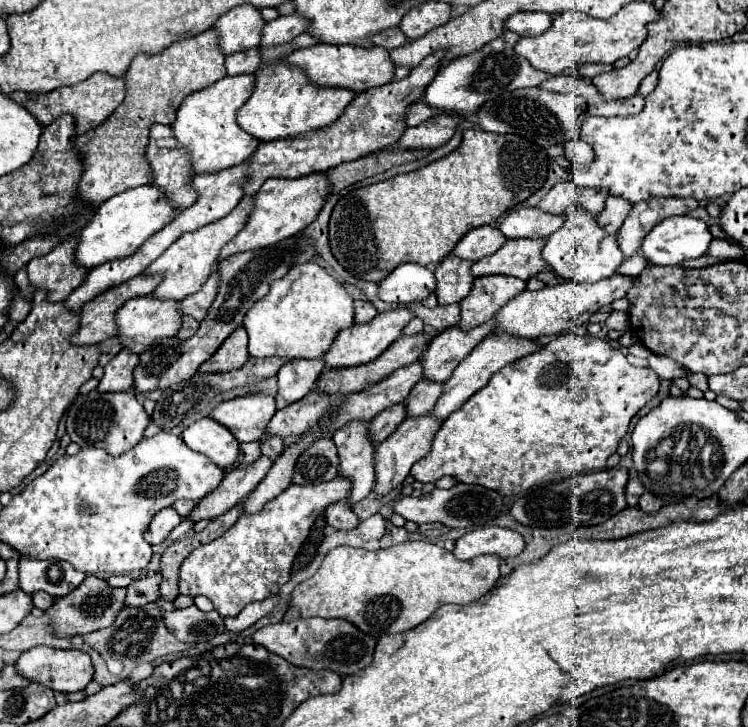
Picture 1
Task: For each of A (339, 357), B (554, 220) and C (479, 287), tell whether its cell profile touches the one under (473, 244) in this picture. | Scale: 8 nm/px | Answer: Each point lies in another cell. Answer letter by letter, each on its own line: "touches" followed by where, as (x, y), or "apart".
A: apart
B: touches (501, 232)
C: apart

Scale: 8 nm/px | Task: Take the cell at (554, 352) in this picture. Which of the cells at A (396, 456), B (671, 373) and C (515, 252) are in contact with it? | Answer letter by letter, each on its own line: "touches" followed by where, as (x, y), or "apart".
A: touches (430, 448)
B: touches (653, 372)
C: apart

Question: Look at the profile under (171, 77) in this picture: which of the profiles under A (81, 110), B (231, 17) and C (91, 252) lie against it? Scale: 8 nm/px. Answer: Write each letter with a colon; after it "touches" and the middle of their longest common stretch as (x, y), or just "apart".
A: touches (112, 112)
B: touches (219, 41)
C: touches (124, 191)

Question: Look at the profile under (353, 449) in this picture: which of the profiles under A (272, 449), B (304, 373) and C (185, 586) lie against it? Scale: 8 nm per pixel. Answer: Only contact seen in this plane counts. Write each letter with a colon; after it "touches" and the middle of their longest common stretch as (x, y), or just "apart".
A: apart
B: apart
C: touches (350, 483)

